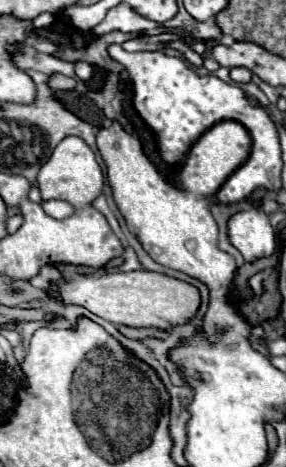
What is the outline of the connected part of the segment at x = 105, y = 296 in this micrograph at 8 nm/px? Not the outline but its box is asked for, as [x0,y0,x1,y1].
[61,270,201,328]

